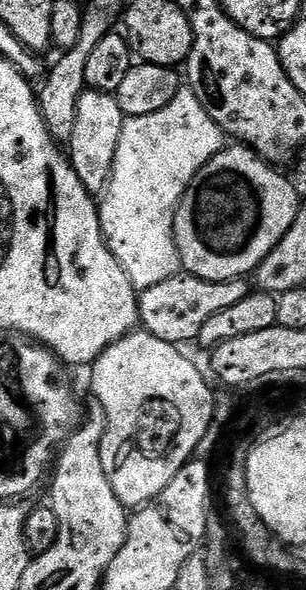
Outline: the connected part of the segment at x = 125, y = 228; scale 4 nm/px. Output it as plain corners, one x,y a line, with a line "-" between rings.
188,88
180,90
167,108
151,112
151,116
125,119
99,209
105,242
138,292
155,288
155,284
182,269
173,235
177,205
191,180
226,146
227,138
219,124
211,120
207,108
199,104
199,96

